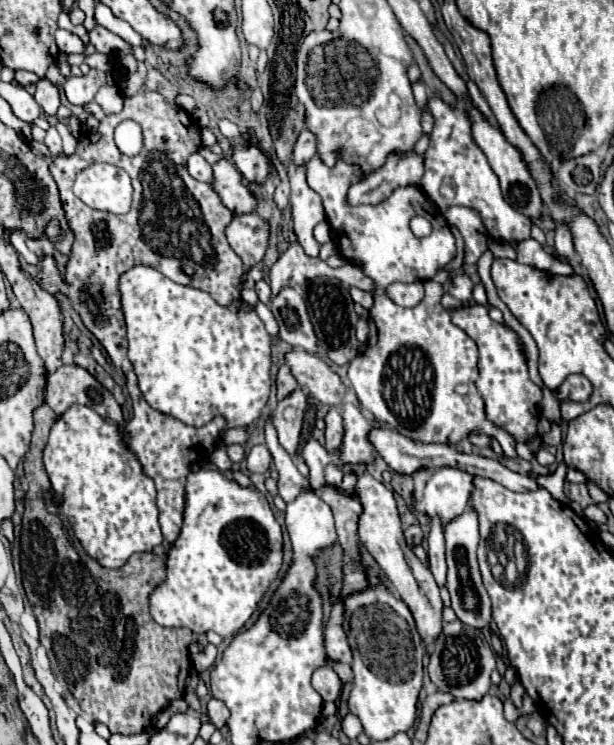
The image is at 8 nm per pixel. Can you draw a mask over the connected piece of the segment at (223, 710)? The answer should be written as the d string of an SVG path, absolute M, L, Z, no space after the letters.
M210 698L210 702L208 702L208 716L210 716L210 720L212 720L218 728L222 728L222 726L228 722L230 712L228 712L228 708L224 706L224 702L220 702L218 698Z

